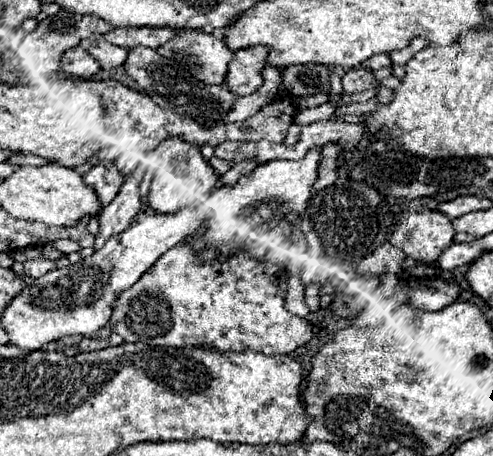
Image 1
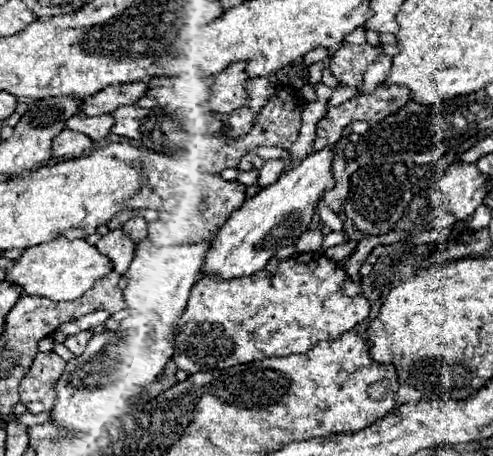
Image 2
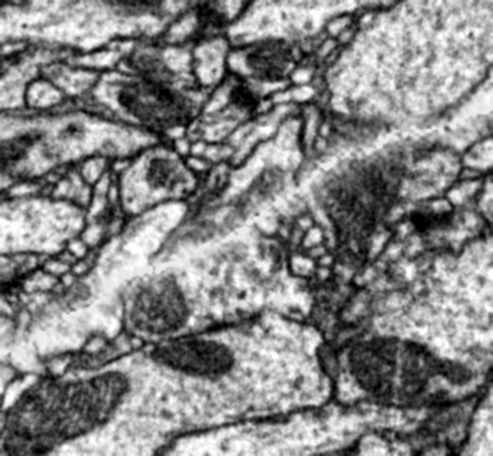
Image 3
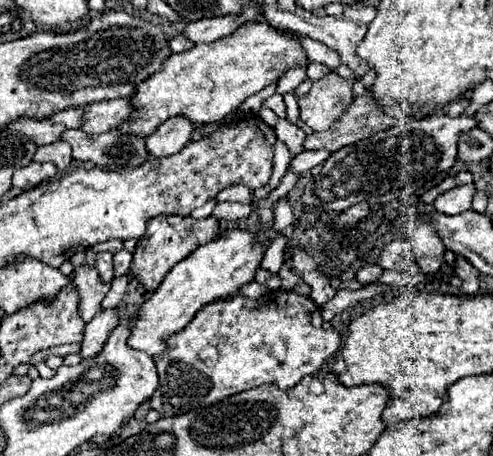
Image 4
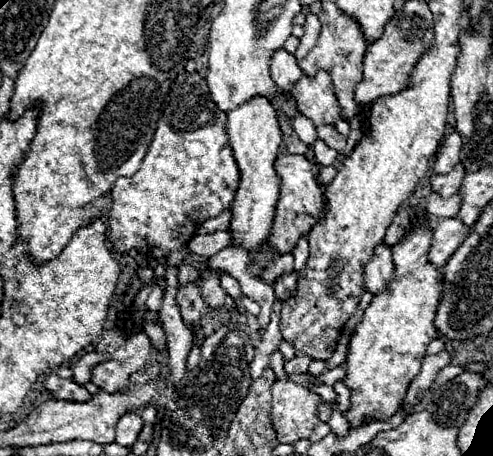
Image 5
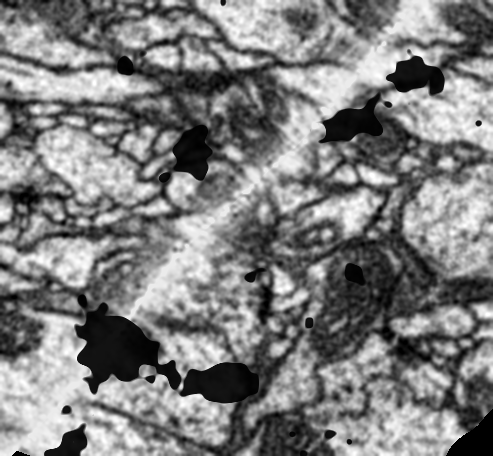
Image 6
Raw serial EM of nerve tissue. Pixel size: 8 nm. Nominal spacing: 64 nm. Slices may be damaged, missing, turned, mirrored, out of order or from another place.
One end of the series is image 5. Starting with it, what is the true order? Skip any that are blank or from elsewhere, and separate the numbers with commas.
5, 4, 2, 1, 3, 6

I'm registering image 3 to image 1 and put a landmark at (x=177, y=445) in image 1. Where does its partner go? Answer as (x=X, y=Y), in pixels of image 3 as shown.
(x=219, y=431)

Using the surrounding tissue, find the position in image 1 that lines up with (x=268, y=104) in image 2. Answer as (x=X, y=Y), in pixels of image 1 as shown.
(x=268, y=98)

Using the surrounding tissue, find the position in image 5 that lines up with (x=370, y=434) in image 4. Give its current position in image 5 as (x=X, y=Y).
(x=24, y=206)

